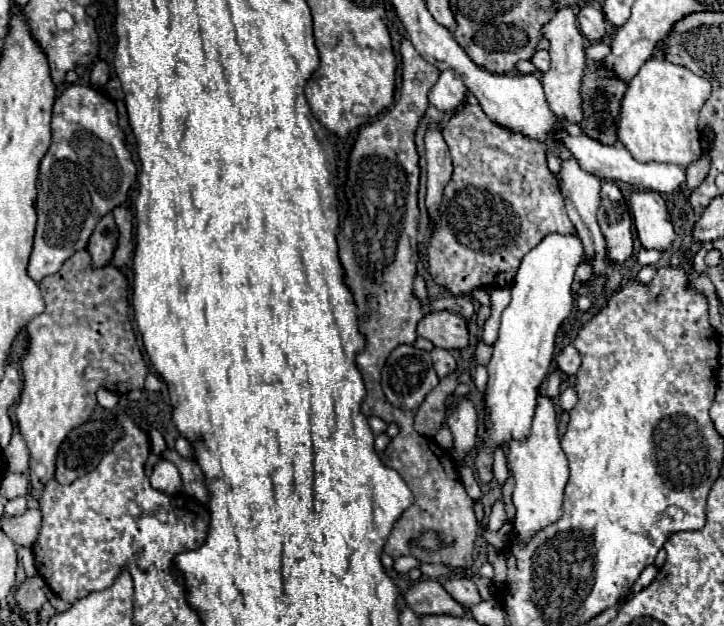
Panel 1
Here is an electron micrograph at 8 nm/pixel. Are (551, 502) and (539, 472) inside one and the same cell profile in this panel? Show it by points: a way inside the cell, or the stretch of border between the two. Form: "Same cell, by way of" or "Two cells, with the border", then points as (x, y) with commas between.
Same cell, by way of (543, 487)

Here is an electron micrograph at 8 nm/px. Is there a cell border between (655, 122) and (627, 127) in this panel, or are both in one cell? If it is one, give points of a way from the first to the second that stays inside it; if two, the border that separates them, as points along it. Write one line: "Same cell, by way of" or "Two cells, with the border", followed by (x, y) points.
Same cell, by way of (641, 116)

